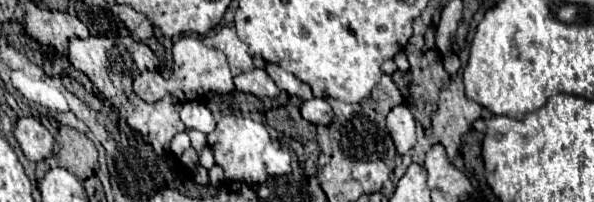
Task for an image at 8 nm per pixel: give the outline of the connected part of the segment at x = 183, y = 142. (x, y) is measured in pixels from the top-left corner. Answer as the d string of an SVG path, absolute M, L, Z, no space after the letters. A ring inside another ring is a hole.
M179 132L179 134L175 134L173 140L171 140L171 150L173 150L173 154L179 158L187 148L191 148L187 132Z

